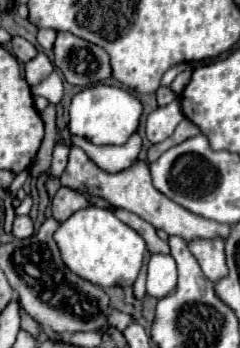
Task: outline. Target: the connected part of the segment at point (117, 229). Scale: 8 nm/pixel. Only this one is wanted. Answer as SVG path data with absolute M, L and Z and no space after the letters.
M87 206L83 210L77 210L75 214L71 214L71 218L61 222L55 234L55 242L69 270L103 288L131 286L139 270L143 268L143 258L145 258L143 238L133 228L123 224L107 208Z

